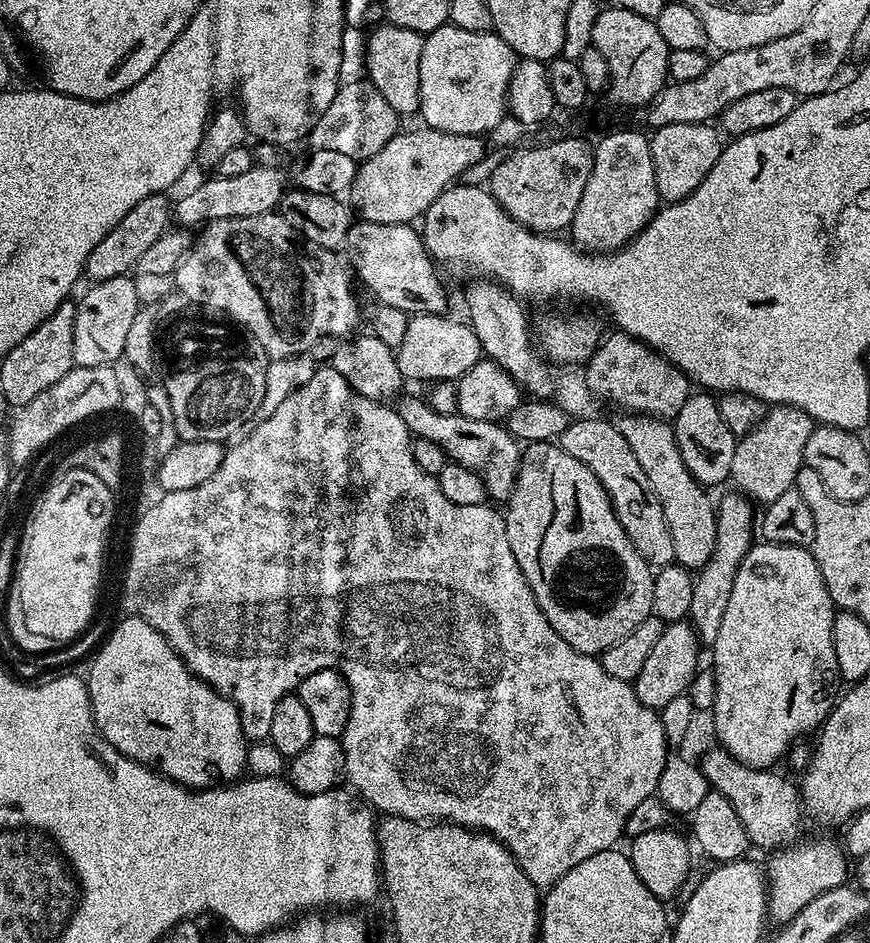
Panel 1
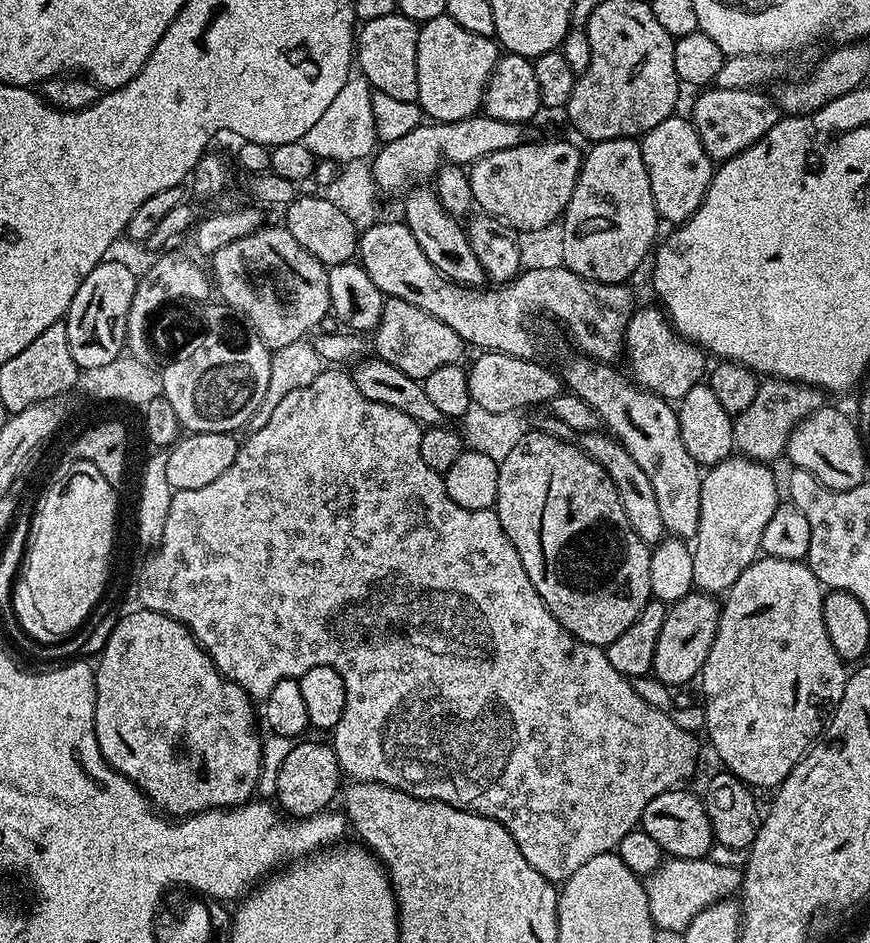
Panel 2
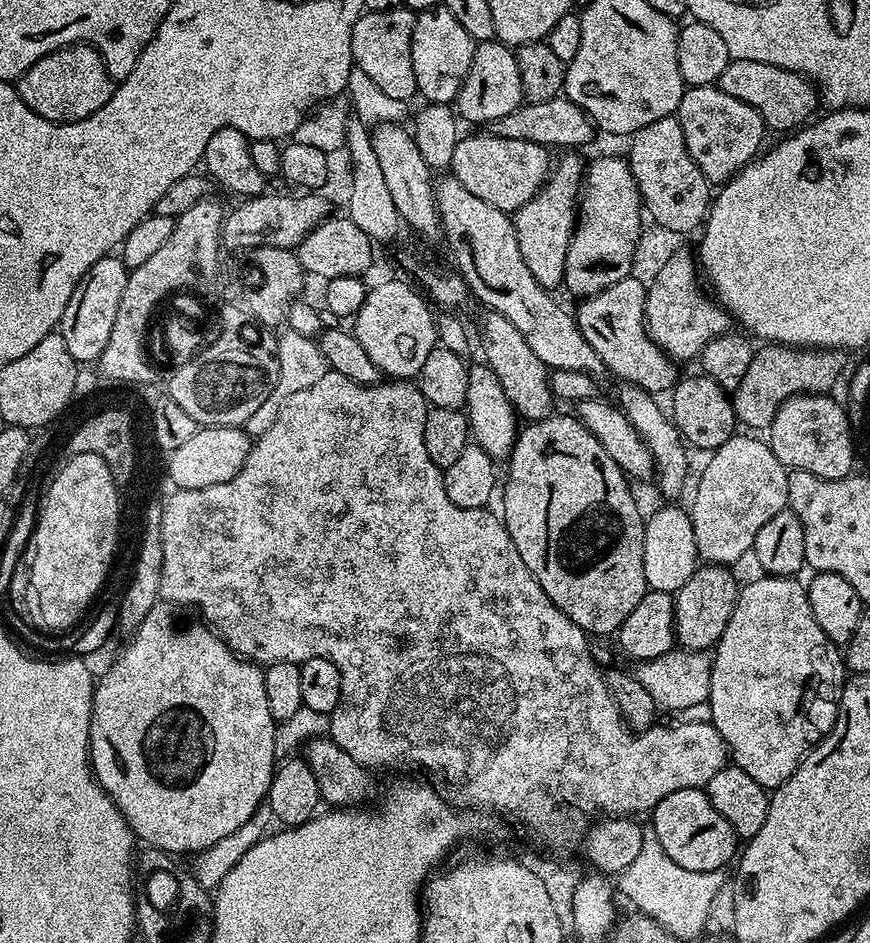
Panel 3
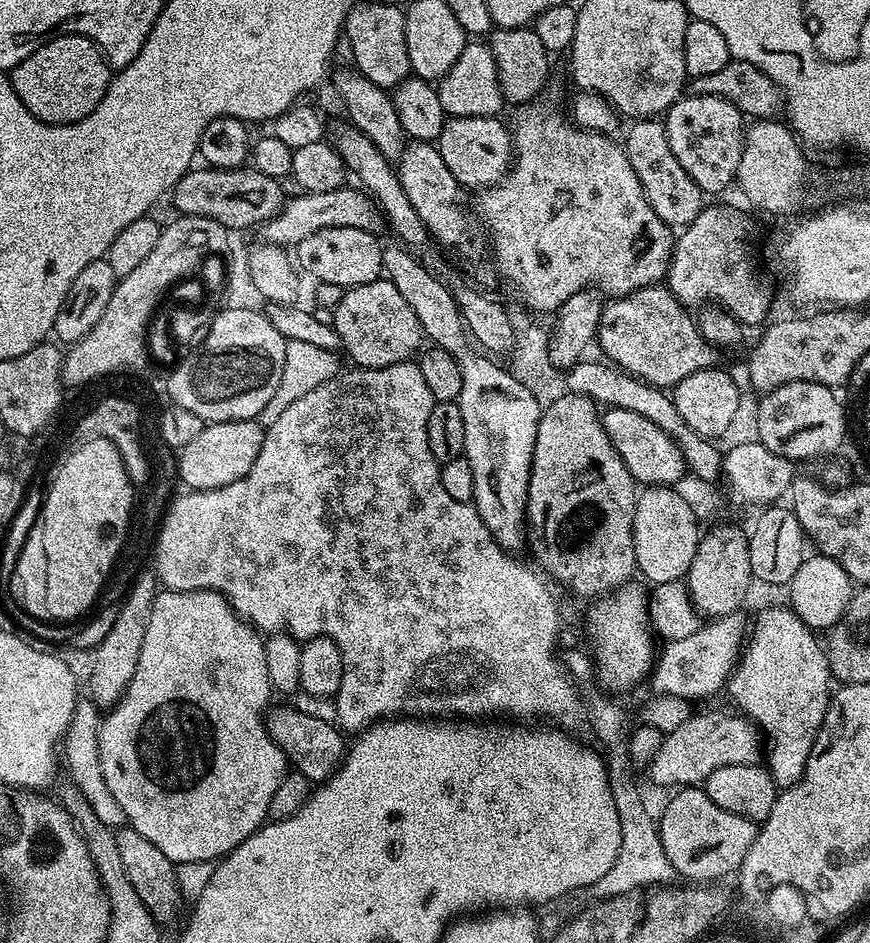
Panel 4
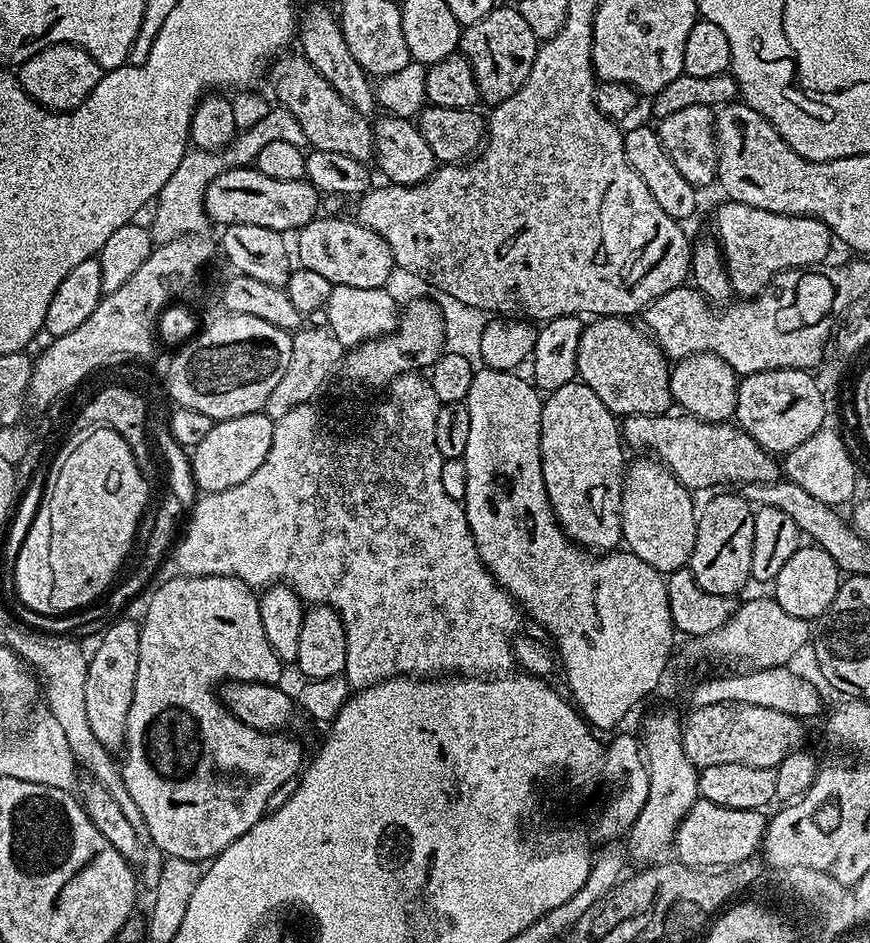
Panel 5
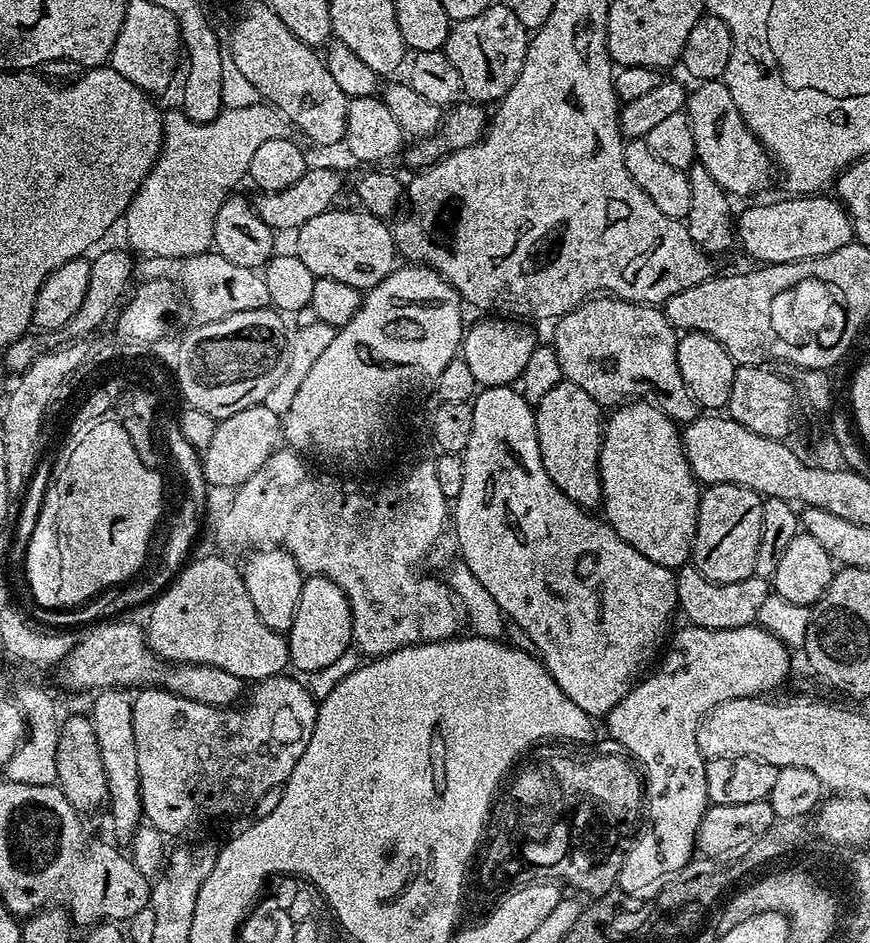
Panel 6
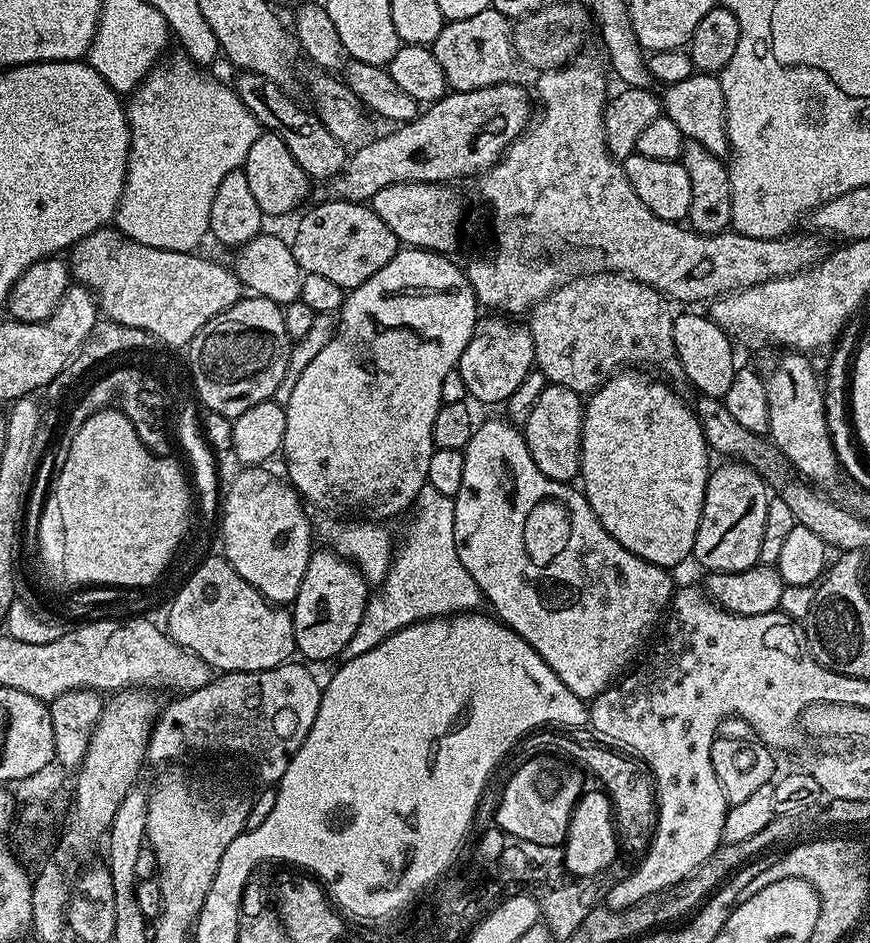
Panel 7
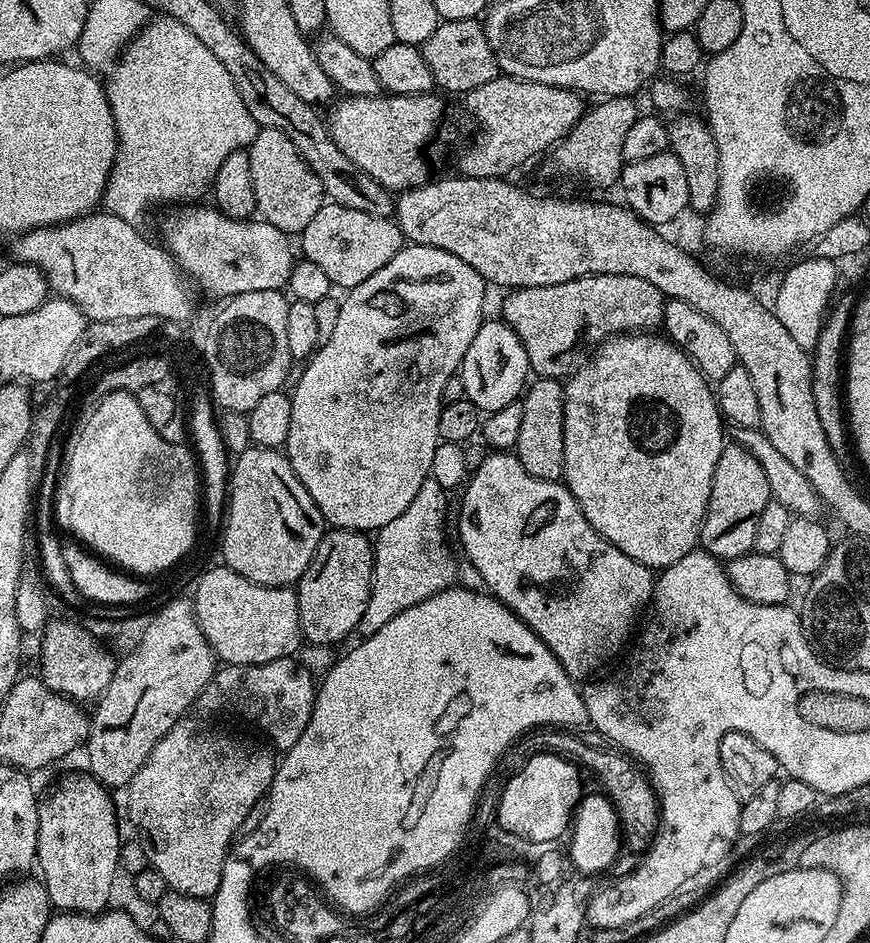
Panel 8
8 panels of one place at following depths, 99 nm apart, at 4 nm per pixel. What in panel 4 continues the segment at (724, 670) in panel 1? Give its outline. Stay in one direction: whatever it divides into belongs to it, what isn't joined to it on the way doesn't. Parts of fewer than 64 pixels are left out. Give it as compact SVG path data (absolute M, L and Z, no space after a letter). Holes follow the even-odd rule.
M783 606L784 608L764 608L756 616L750 624L750 635L747 637L746 643L743 645L743 649L739 655L739 659L735 663L735 668L732 671L732 675L727 679L726 693L730 699L736 703L735 711L743 714L745 717L754 718L755 723L762 729L763 739L766 741L772 749L767 749L766 752L766 767L768 773L772 775L772 781L776 783L777 789L783 790L794 786L804 776L806 770L806 762L810 758L810 750L814 746L816 741L816 735L820 733L820 727L824 721L824 715L828 709L828 702L830 699L830 688L828 692L828 683L833 683L834 677L831 668L828 666L828 654L823 643L820 644L816 641L817 633L813 629L807 628L802 621L798 618L798 614L792 611L791 607Z

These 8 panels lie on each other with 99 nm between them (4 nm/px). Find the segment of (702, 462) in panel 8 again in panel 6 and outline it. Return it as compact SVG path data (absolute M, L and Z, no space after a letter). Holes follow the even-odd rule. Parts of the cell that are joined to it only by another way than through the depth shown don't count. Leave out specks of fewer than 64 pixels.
M643 402L619 405L604 425L604 441L600 447L600 485L603 519L616 531L618 538L630 542L630 546L634 546L638 554L646 554L650 562L658 562L667 568L676 570L689 563L702 488L690 470L682 432L675 420Z

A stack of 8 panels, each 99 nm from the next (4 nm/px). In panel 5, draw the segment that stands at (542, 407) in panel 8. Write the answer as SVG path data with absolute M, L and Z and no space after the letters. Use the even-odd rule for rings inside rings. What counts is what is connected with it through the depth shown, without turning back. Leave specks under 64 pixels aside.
M573 382L558 386L558 390L547 393L542 403L542 430L540 431L540 461L542 478L546 482L546 494L560 523L560 528L574 544L585 550L603 554L619 549L622 544L622 494L626 471L626 445L622 439L622 428L618 417L606 410L598 394L590 386Z

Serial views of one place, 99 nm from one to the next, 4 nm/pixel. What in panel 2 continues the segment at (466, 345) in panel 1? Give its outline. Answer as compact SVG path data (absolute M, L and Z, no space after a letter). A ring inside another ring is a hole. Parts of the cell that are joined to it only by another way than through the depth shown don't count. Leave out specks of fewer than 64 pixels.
M385 299L382 318L374 333L376 339L375 355L390 362L390 366L398 366L402 374L423 381L432 371L440 366L455 364L461 358L462 341L446 322L438 322L434 314L426 314L426 310L418 310L418 306L410 306L410 302Z

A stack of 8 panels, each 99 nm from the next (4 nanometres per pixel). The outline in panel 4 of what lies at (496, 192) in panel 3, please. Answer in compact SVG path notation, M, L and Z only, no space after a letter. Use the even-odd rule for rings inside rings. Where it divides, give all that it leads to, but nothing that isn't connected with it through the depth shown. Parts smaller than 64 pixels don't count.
M454 116L445 119L440 137L434 142L436 148L442 154L442 162L446 162L446 167L450 170L450 174L454 174L454 178L465 189L483 190L489 188L490 185L496 184L504 178L512 166L514 159L514 149L512 147L512 133L509 125L503 124L503 119L495 116Z

